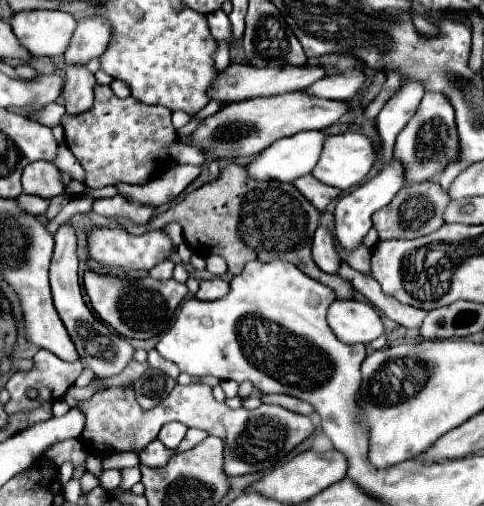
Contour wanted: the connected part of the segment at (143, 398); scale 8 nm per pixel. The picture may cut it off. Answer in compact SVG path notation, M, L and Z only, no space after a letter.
M149 368L135 384L133 384L133 390L135 390L135 398L139 402L139 406L143 410L149 410L153 406L157 406L157 402L161 402L175 386L177 382L173 378L169 378L165 372L161 370L155 370L155 368Z

